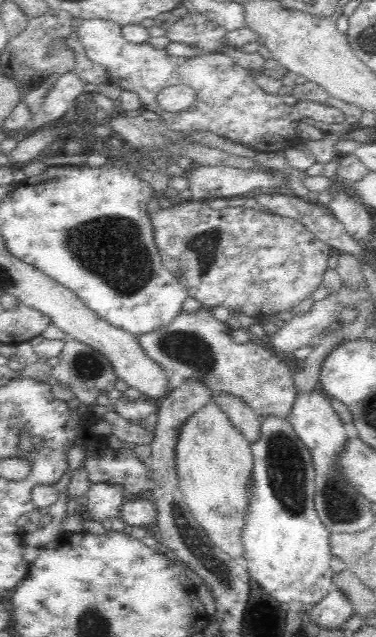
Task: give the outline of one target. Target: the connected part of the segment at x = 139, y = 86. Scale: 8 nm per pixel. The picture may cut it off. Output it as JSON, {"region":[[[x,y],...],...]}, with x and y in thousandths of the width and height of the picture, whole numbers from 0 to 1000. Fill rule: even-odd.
{"region":[[[271,28],[218,31],[189,57],[144,61],[128,71],[122,82],[128,82],[128,88],[141,88],[160,78],[186,77],[181,71],[186,64],[218,71],[223,83],[229,83],[229,89],[239,96],[285,108],[293,132],[309,132],[327,141],[359,143],[372,151],[378,171],[431,181],[423,195],[434,198],[447,210],[463,212],[471,207],[495,204],[559,206],[559,209],[574,209],[574,212],[614,218],[625,224],[652,228],[686,240],[729,240],[737,237],[755,239],[761,234],[779,231],[782,220],[790,218],[787,199],[793,199],[793,190],[809,184],[830,185],[854,195],[896,195],[918,187],[915,177],[891,168],[819,157],[777,160],[750,144],[710,148],[678,129],[678,111],[652,110],[644,104],[622,100],[622,96],[596,85],[532,85],[503,91],[457,89],[441,77],[415,77],[394,66],[367,71],[335,64],[322,57],[319,42],[322,39]],[[484,130],[516,141],[516,159],[484,174],[439,174],[439,171],[428,171],[418,157],[420,148],[441,138]]]}

